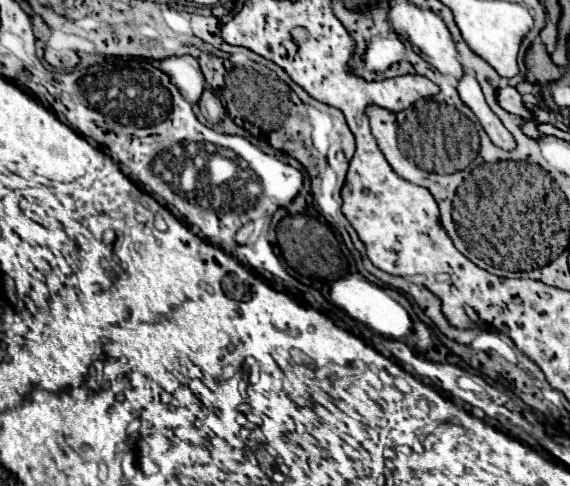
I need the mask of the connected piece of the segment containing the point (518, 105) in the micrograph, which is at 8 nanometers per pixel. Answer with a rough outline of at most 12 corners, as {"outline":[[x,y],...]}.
{"outline":[[510,85],[498,91],[498,103],[506,111],[534,119],[524,107],[522,95]]}

